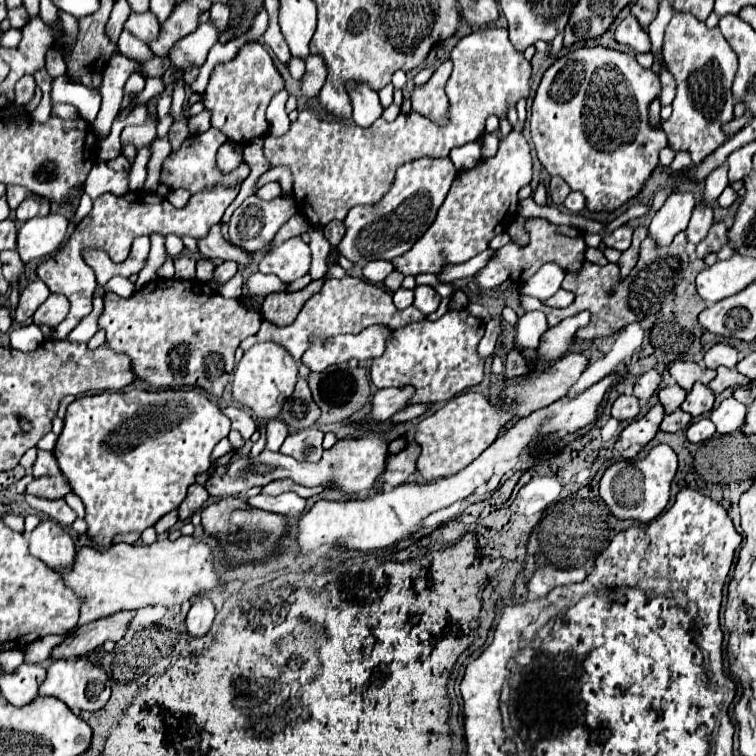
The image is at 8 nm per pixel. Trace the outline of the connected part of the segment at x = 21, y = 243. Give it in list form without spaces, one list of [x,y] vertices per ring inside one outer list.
[[[49,214],[25,222],[17,234],[17,250],[21,260],[29,262],[57,252],[67,234],[67,226],[69,224],[61,214]]]

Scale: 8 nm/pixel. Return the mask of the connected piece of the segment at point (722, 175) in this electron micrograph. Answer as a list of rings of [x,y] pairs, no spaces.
[[[719,166],[717,170],[713,170],[713,174],[709,174],[709,178],[705,178],[705,192],[703,192],[703,204],[713,204],[717,202],[717,198],[721,196],[721,192],[727,188],[727,170],[725,166]]]

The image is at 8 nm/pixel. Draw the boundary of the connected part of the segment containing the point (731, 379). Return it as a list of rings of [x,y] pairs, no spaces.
[[[719,366],[717,368],[717,378],[709,382],[709,388],[715,392],[715,394],[721,394],[725,388],[729,386],[749,386],[751,380],[743,374],[739,374],[737,370],[729,370],[725,366]]]

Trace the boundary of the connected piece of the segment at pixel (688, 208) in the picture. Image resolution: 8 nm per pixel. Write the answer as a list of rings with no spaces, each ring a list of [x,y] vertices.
[[[673,192],[665,204],[655,212],[649,234],[655,238],[657,246],[669,246],[673,238],[683,232],[691,220],[695,200],[691,192]]]

